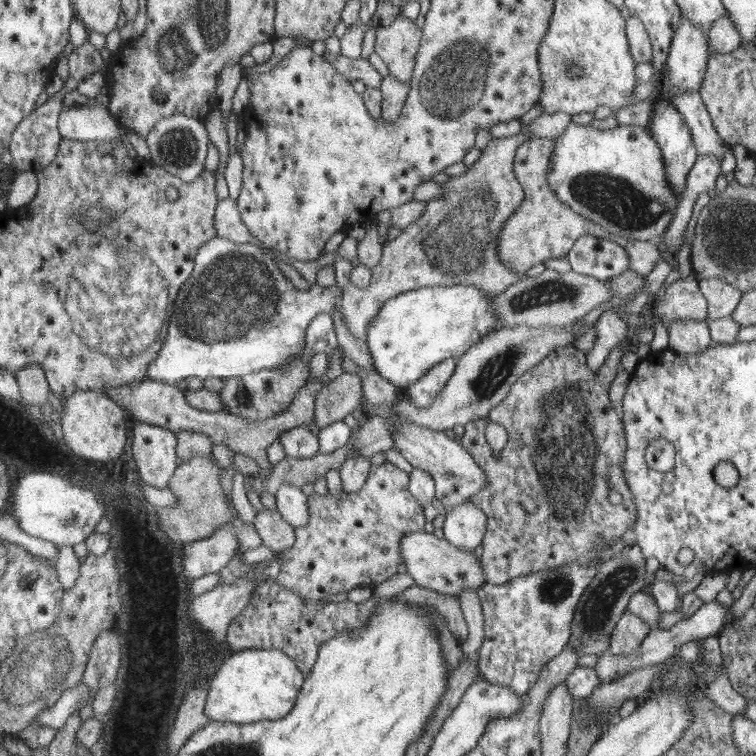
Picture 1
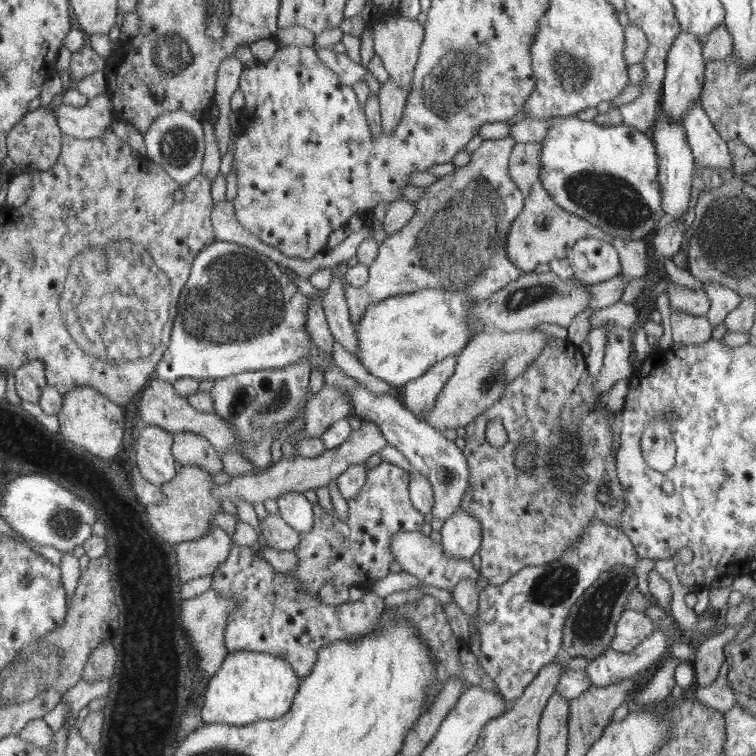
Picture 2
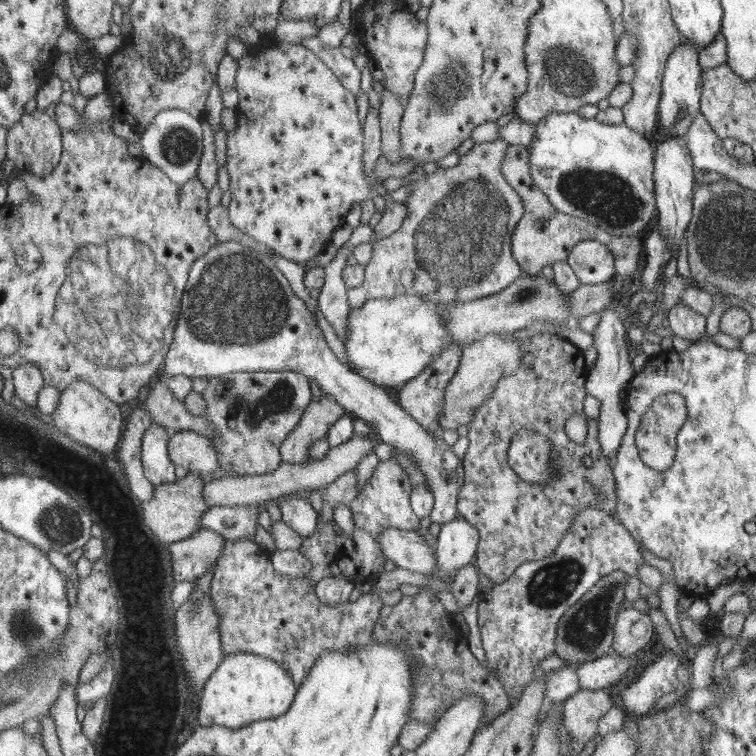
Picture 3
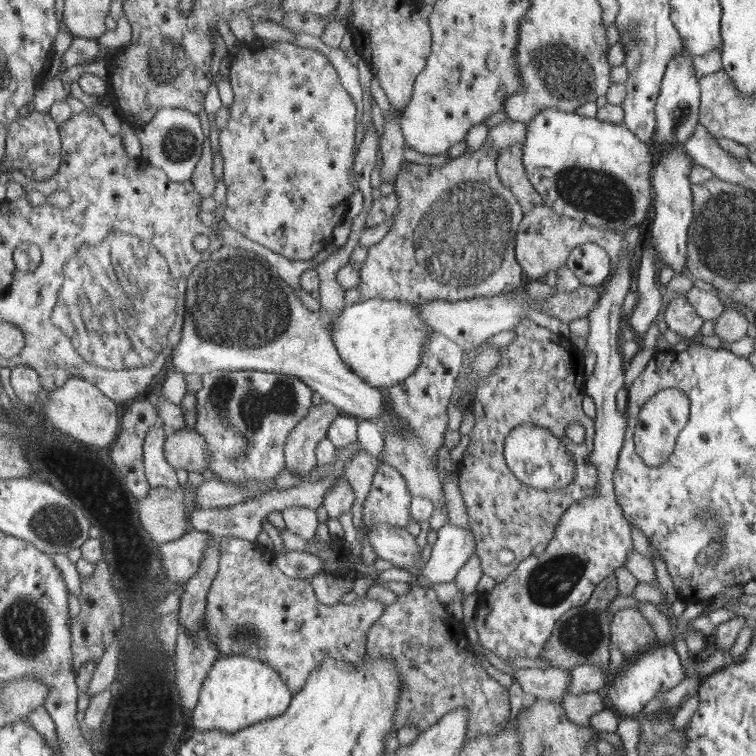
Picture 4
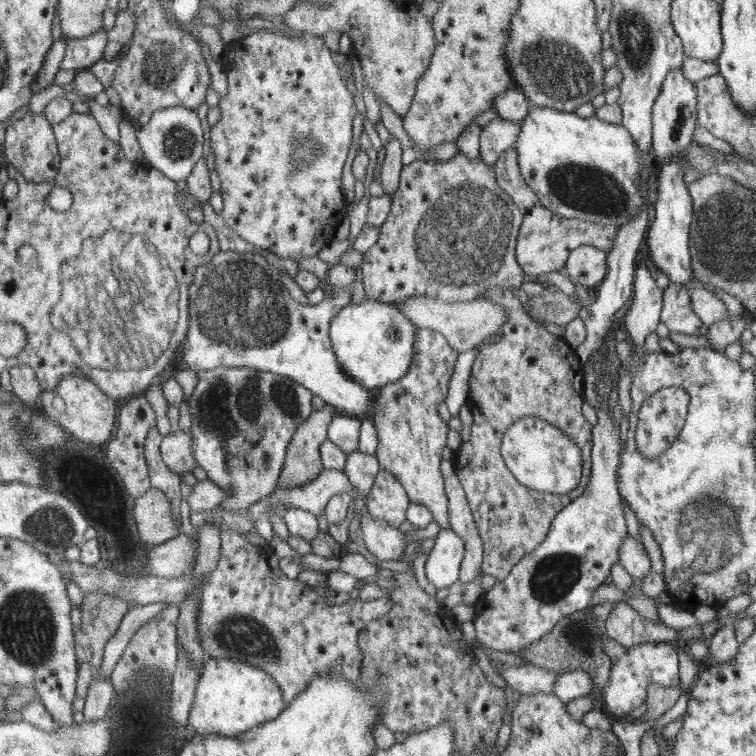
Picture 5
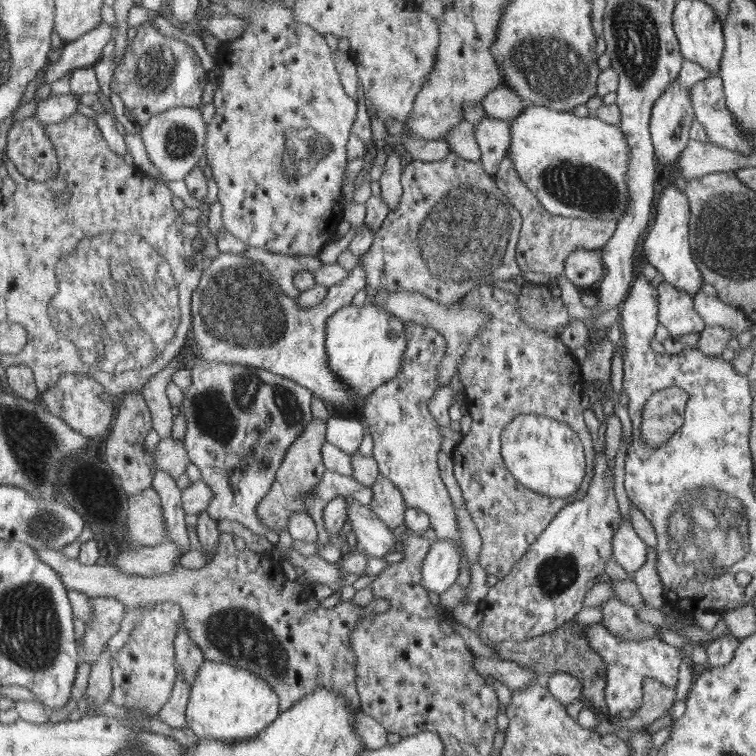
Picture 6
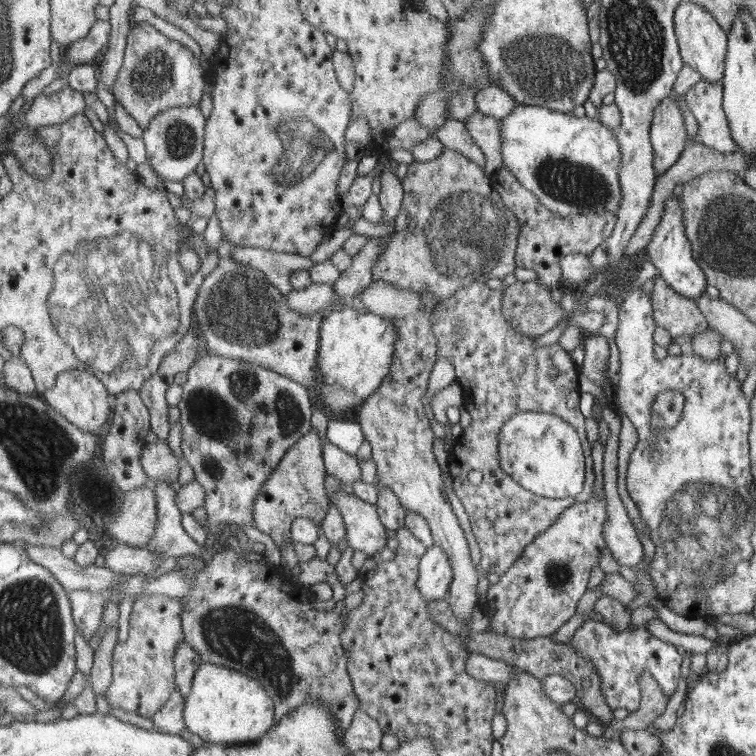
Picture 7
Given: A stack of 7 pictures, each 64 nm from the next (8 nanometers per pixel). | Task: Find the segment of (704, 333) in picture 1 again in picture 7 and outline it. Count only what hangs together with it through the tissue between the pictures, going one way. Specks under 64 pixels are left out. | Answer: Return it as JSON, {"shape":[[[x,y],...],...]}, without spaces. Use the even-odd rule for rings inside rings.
{"shape":[[[659,275],[654,277],[650,298],[657,326],[668,330],[673,338],[694,336],[709,328],[697,301],[677,294]]]}

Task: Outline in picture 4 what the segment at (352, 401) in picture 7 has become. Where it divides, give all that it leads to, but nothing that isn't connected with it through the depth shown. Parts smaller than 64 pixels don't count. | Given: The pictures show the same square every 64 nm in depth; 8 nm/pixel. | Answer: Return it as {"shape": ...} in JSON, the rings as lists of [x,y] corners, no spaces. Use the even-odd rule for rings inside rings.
{"shape":[[[378,298],[346,306],[333,323],[338,354],[356,374],[378,388],[400,384],[414,374],[422,365],[423,348],[434,332],[423,321],[417,303]]]}

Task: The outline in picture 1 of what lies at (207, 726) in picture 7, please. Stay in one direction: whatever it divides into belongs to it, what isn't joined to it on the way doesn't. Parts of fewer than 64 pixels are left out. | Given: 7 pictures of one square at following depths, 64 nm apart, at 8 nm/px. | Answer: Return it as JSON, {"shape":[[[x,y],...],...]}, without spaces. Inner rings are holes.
{"shape":[[[276,649],[235,652],[215,673],[208,684],[205,713],[211,720],[236,724],[284,718],[297,705],[298,694],[306,681],[306,675],[298,670],[294,659]]]}

